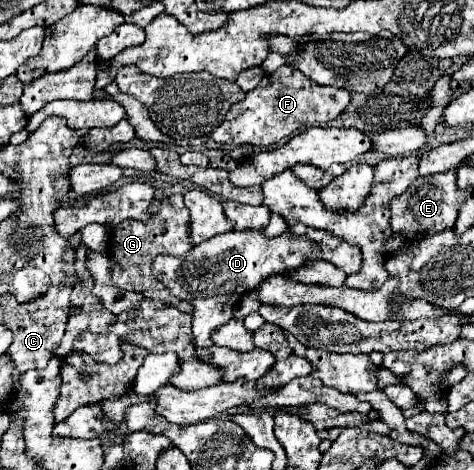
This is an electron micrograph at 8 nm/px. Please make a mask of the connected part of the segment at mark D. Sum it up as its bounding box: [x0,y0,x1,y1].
[153,233,317,347]

